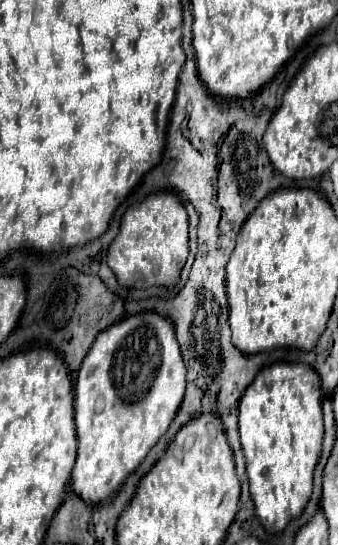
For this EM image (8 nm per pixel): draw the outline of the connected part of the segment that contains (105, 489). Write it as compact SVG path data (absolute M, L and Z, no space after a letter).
M153 311L151 313L139 313L139 315L125 317L117 323L113 323L113 325L109 325L103 331L103 335L97 335L95 343L91 345L91 351L85 355L85 359L81 363L81 369L77 373L77 383L75 383L75 425L77 425L77 443L79 445L77 445L77 461L75 461L73 471L71 471L71 489L73 489L73 493L79 495L81 499L93 501L93 503L101 503L101 501L109 499L123 485L127 475L131 475L139 467L139 463L147 457L147 453L157 443L157 439L167 431L169 423L173 421L173 417L179 409L183 393L185 393L185 367L183 367L179 343L177 343L177 337L175 337L175 325L171 323L171 319L167 319L165 315L153 313Z

